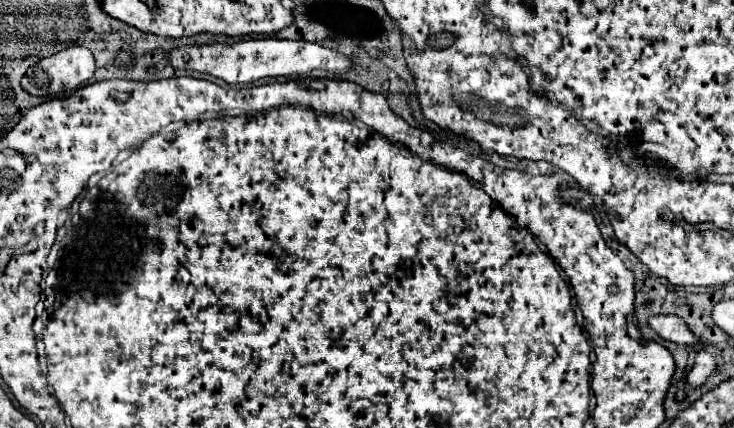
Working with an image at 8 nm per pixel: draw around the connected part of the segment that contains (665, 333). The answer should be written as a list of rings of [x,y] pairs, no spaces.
[[[676,315],[654,317],[654,331],[664,340],[684,343],[684,345],[696,345],[694,335],[688,331],[687,325],[682,325],[682,321]]]

